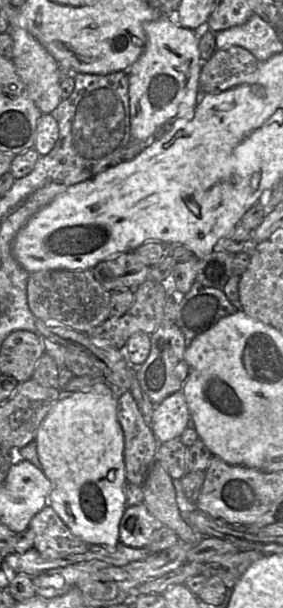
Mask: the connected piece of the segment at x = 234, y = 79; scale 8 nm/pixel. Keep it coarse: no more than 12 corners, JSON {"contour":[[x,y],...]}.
{"contour":[[245,48],[216,49],[202,61],[199,88],[219,94],[258,79]]}

